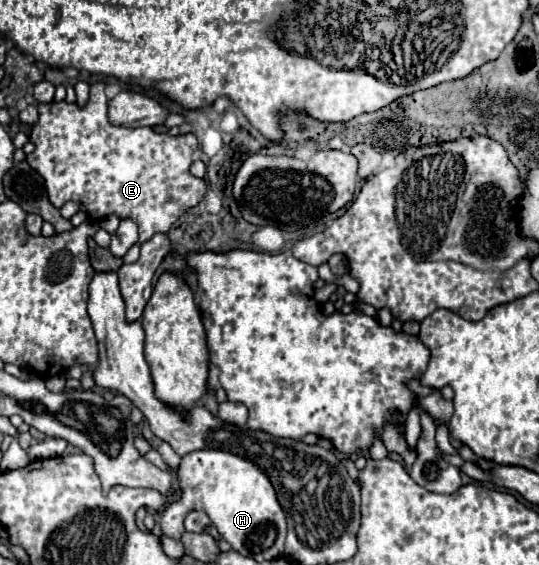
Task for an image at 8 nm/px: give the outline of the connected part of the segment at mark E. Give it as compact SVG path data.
M102 83L90 85L90 101L84 109L78 109L78 105L70 105L66 101L40 103L40 119L30 133L30 141L36 145L36 151L30 153L26 161L44 177L50 203L54 207L62 207L66 201L76 201L86 207L94 221L100 221L108 215L116 215L118 219L132 219L140 229L140 243L146 243L156 233L168 233L168 229L184 211L196 207L202 201L206 183L204 179L196 179L190 173L192 153L198 149L198 141L192 133L170 137L168 133L154 133L152 127L128 129L112 125L108 121L106 107L108 99L104 95Z

